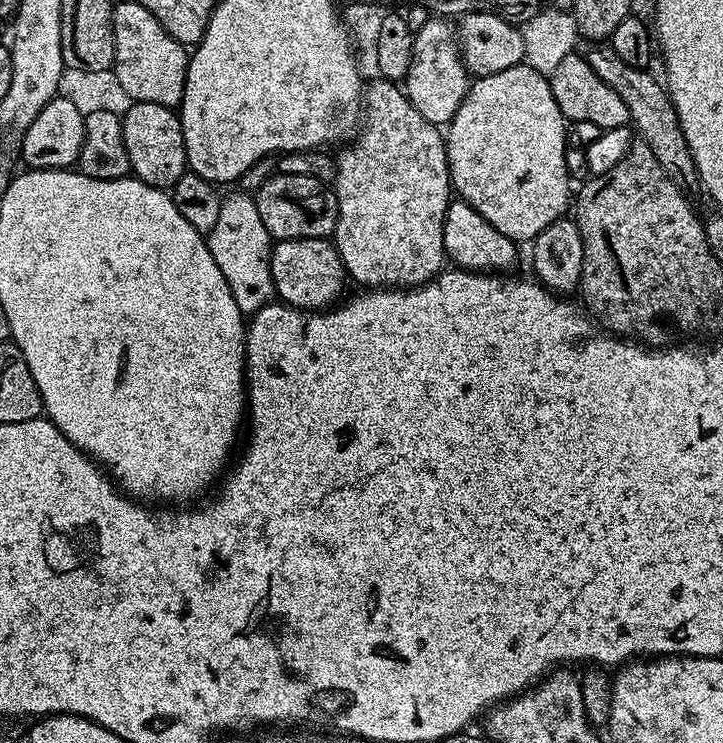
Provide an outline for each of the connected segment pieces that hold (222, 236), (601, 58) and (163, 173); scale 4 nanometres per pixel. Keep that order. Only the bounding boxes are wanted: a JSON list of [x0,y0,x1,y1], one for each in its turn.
[[206,190,276,314],[586,46,698,190],[122,102,188,190]]

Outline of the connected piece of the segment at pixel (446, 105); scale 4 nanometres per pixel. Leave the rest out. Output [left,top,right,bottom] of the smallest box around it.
[406,15,470,126]

